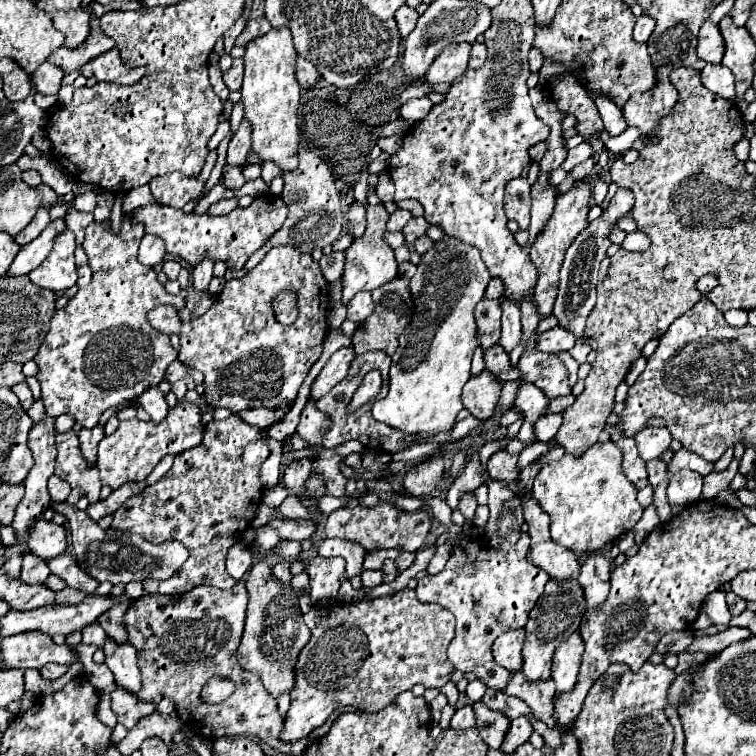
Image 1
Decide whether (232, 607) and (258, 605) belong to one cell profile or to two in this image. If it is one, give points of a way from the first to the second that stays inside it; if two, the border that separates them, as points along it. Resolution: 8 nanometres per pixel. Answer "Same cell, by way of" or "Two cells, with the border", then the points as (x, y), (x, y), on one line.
Two cells, with the border (245, 583), (248, 604), (243, 635), (236, 657), (241, 668), (259, 676), (263, 685)

